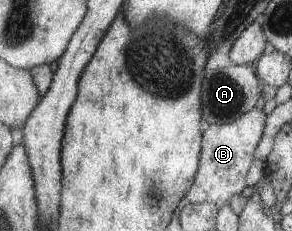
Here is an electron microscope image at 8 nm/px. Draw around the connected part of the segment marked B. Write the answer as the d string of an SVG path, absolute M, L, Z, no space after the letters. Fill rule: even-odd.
M252 108L232 123L214 124L205 128L203 135L203 153L199 160L199 171L192 184L191 191L184 196L180 206L188 203L214 203L219 208L229 204L229 199L235 194L241 194L246 186L246 172L252 166L254 148L265 130L267 115L263 110Z

